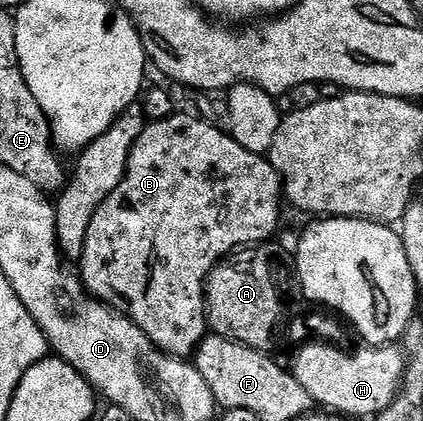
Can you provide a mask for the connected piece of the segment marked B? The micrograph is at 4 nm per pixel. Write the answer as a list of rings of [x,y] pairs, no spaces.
[[[182,114],[170,116],[161,122],[150,122],[141,130],[141,138],[137,138],[133,154],[129,154],[129,166],[125,170],[125,178],[121,178],[121,186],[117,186],[117,190],[113,190],[113,194],[109,194],[109,198],[101,202],[97,214],[93,214],[93,222],[89,222],[89,238],[85,238],[83,258],[77,264],[83,287],[95,299],[108,304],[110,308],[115,308],[122,316],[130,318],[158,346],[159,351],[166,352],[168,356],[194,357],[196,349],[209,332],[207,279],[211,277],[211,271],[232,254],[250,249],[247,248],[250,244],[265,243],[279,228],[279,200],[283,199],[283,182],[279,179],[277,170],[271,165],[270,159],[266,155],[245,150],[241,142],[231,137],[230,131],[223,129],[222,132],[207,120],[198,120],[195,116],[182,116]]]

